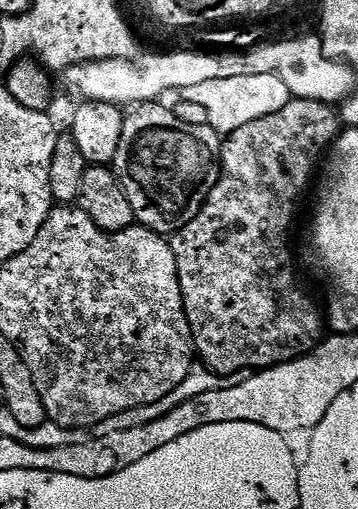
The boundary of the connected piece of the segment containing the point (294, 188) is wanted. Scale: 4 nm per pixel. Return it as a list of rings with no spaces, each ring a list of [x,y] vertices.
[[[293,98],[282,110],[275,114],[266,114],[266,118],[258,118],[254,122],[246,122],[246,126],[238,126],[238,130],[227,133],[220,149],[220,181],[208,195],[202,210],[186,226],[182,226],[171,237],[170,243],[176,255],[178,266],[178,282],[184,295],[186,318],[190,322],[192,342],[199,363],[220,376],[230,376],[238,371],[263,370],[275,364],[285,364],[287,360],[297,360],[299,356],[307,356],[316,347],[322,328],[322,312],[312,305],[312,300],[300,289],[296,281],[296,268],[292,265],[292,248],[287,244],[288,235],[292,232],[292,211],[296,208],[296,199],[304,192],[304,187],[312,180],[312,171],[321,163],[322,157],[331,149],[332,141],[341,131],[342,124],[338,112],[333,105],[323,104],[320,100],[297,100]]]

